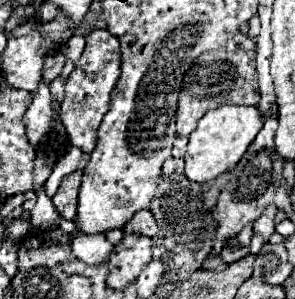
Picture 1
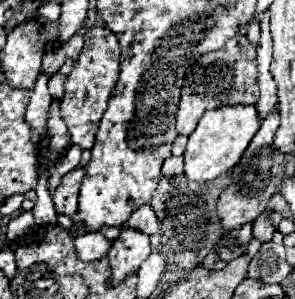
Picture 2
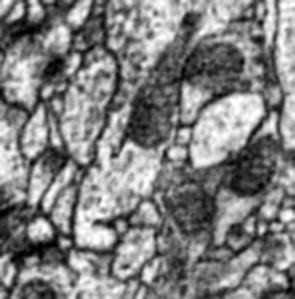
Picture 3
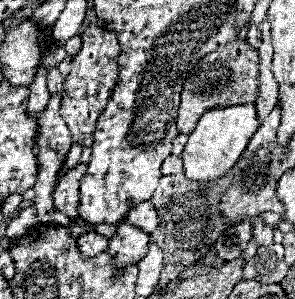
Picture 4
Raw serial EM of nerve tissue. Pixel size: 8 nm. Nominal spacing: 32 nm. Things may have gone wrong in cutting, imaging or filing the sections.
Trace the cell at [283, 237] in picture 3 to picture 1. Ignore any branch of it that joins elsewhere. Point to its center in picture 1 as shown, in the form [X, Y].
[271, 264]

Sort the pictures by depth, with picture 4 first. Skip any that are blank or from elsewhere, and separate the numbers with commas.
4, 2, 1, 3

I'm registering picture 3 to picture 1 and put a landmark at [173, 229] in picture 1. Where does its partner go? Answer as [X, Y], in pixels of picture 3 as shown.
[177, 216]

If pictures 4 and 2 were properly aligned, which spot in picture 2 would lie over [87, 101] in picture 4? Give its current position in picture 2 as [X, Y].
[87, 101]

